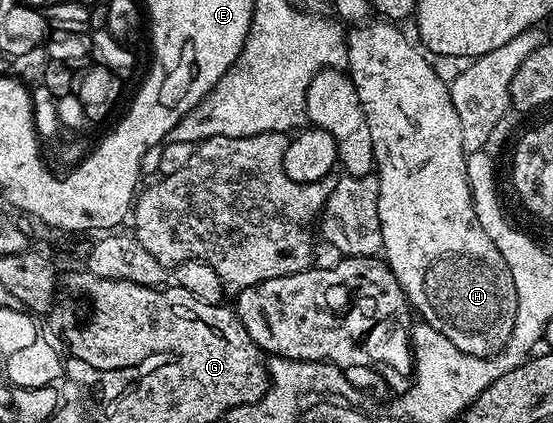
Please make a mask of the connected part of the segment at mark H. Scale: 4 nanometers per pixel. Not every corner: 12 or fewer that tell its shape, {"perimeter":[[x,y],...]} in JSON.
{"perimeter":[[393,22],[348,33],[383,259],[463,354],[517,291],[479,226],[449,84]]}

